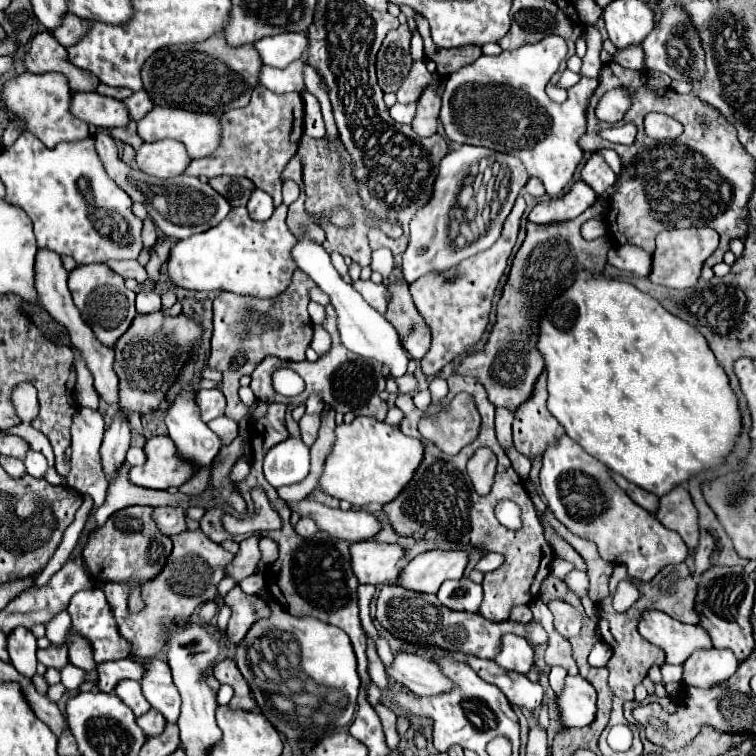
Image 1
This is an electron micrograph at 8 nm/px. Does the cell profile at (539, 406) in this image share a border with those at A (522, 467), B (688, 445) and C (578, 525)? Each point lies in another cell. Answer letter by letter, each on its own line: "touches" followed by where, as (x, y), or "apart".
A: touches (521, 453)
B: touches (547, 406)
C: touches (550, 445)

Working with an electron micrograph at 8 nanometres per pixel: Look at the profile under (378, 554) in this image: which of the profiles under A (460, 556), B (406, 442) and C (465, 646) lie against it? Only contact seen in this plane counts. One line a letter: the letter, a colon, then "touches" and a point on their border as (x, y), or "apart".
A: touches (399, 572)
B: apart
C: touches (386, 583)

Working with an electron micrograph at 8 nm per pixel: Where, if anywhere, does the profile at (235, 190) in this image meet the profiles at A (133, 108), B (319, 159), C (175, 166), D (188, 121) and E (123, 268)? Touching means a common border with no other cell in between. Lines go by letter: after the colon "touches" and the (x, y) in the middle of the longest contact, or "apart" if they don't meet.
A: apart
B: apart
C: apart
D: apart
E: apart

